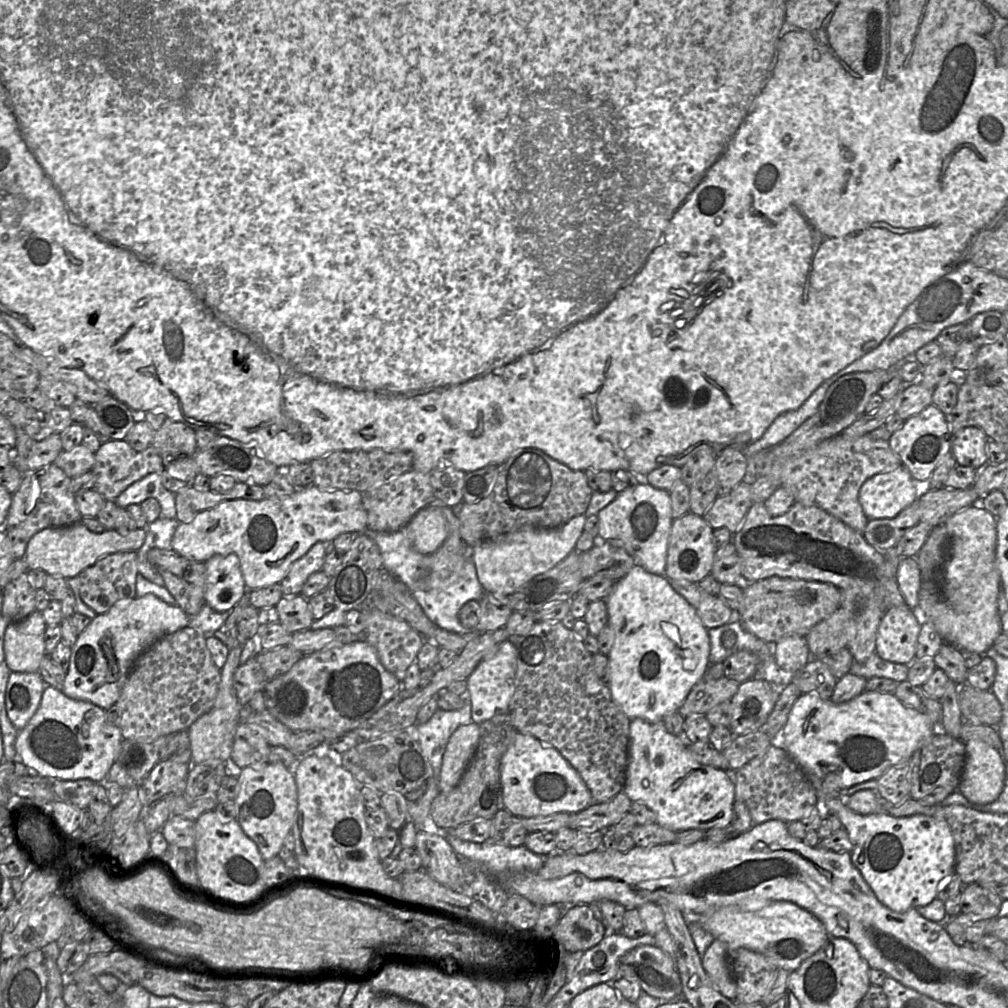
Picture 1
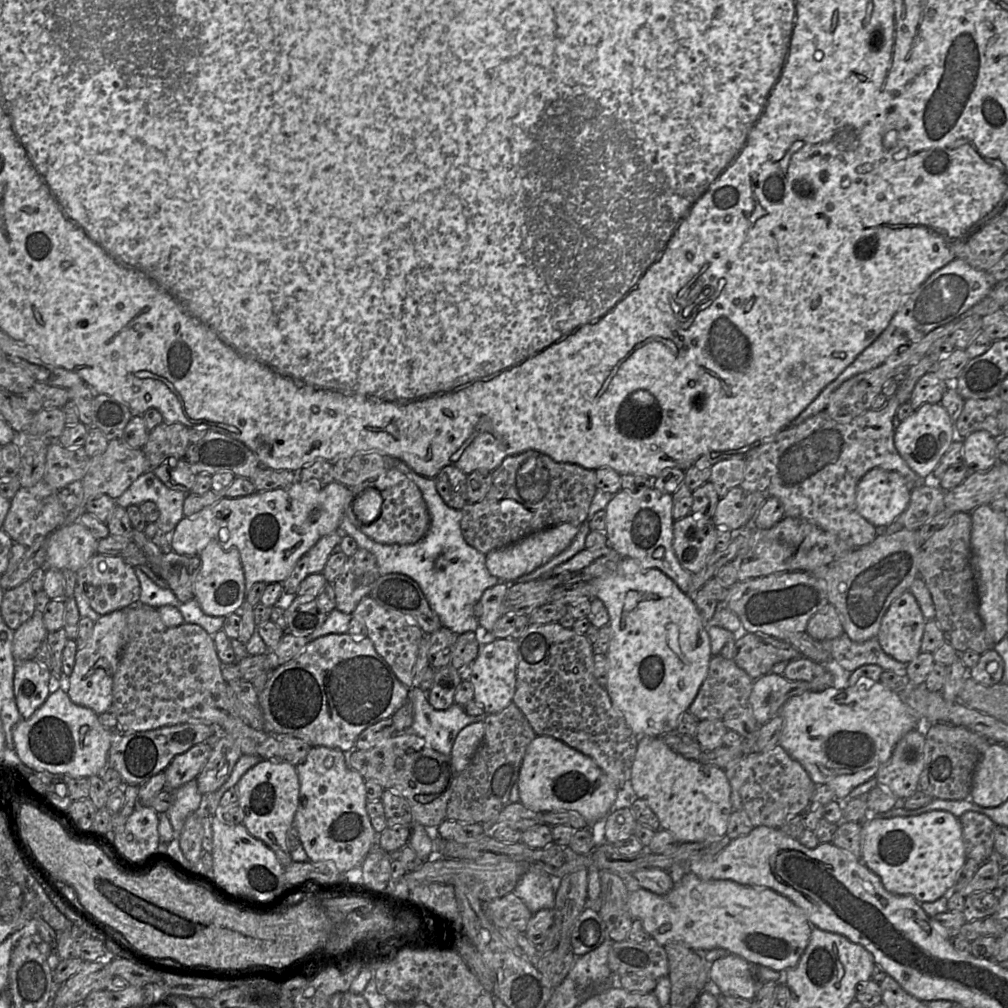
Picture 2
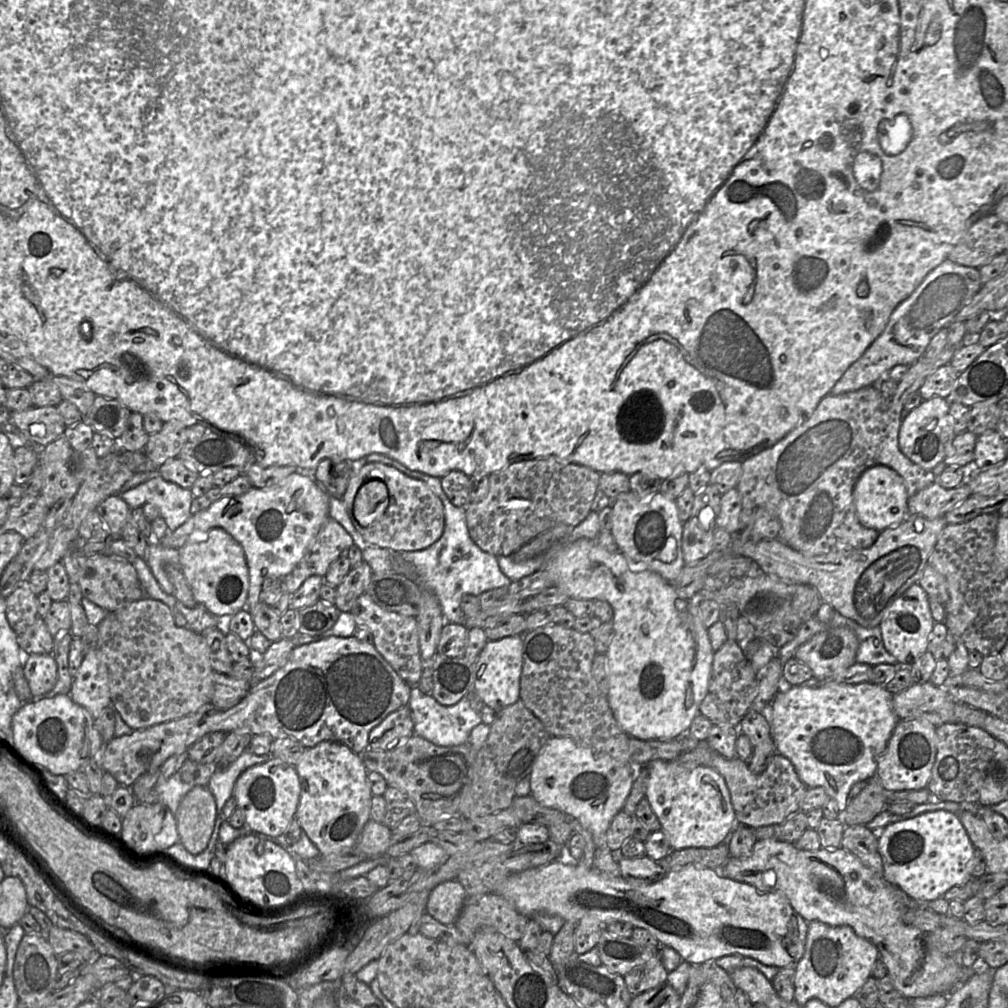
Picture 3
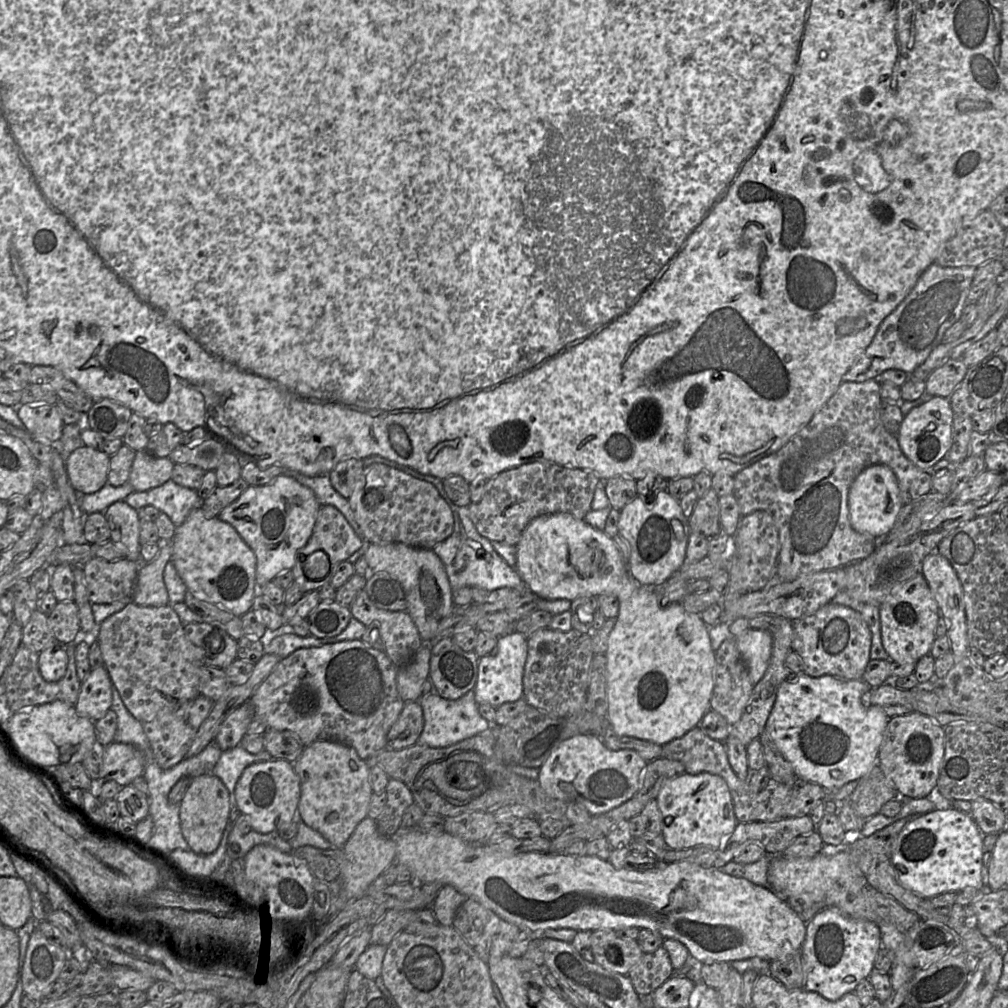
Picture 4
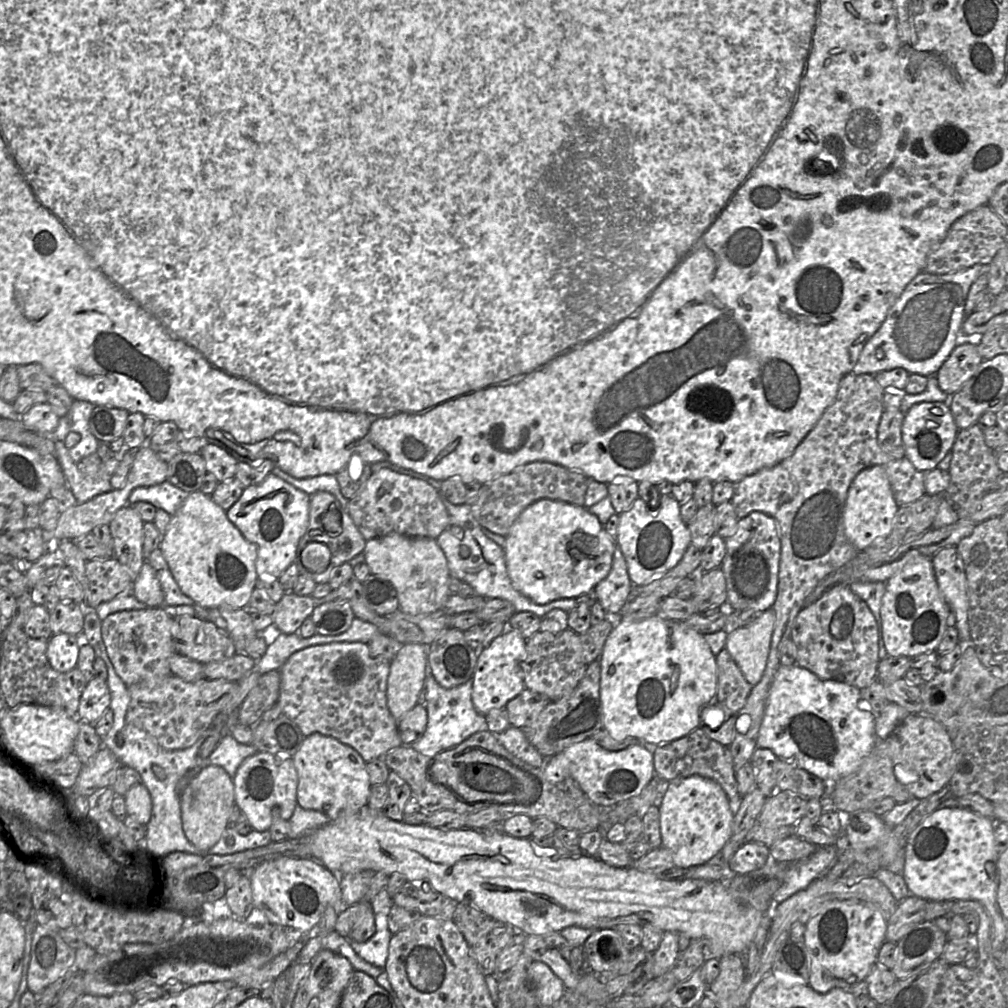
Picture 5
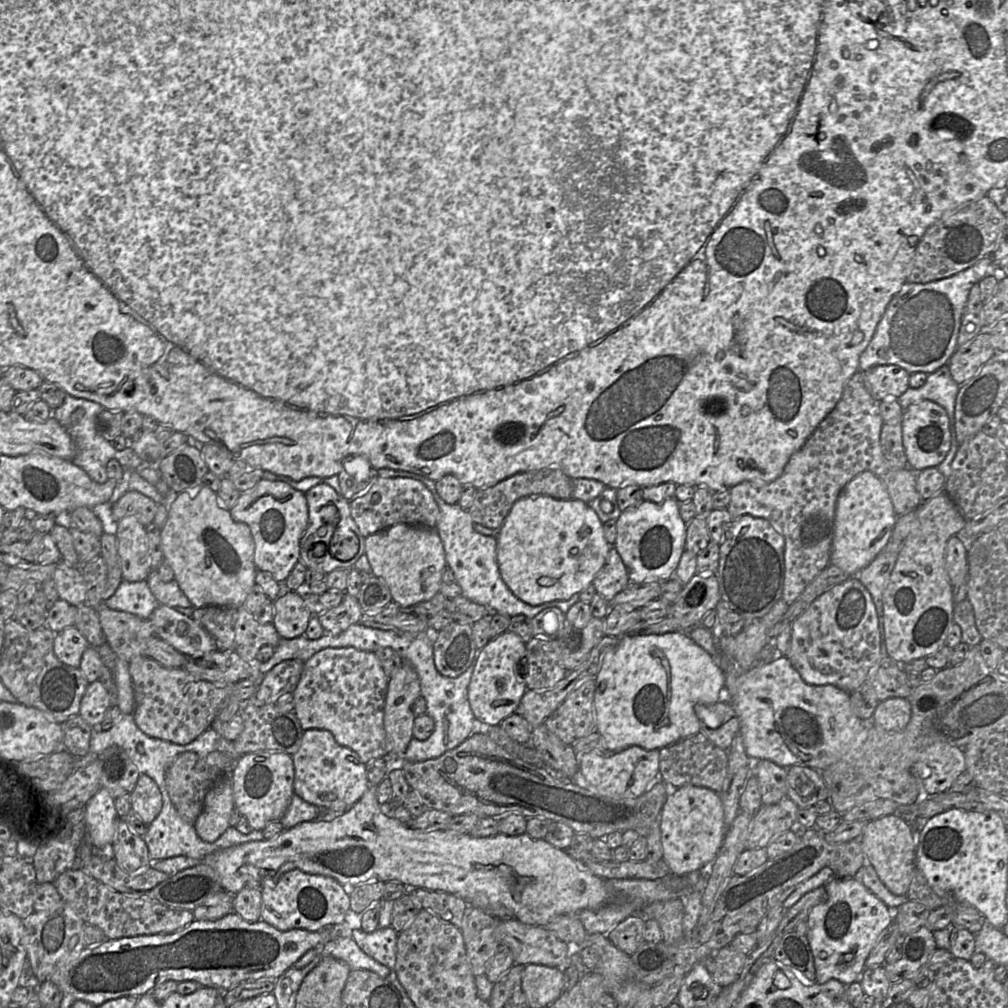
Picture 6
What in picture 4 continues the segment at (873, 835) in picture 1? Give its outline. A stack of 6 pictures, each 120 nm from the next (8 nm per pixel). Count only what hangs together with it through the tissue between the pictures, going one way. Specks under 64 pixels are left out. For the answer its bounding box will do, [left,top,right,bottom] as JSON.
[890,808,985,899]

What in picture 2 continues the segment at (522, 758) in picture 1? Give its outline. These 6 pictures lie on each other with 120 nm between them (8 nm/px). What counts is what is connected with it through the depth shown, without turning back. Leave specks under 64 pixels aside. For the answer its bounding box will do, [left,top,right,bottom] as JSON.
[517,735,619,846]

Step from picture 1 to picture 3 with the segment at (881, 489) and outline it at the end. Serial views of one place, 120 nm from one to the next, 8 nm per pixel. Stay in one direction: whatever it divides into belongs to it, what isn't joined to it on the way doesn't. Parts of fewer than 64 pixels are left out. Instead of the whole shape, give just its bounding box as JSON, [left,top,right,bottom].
[853,465,908,532]

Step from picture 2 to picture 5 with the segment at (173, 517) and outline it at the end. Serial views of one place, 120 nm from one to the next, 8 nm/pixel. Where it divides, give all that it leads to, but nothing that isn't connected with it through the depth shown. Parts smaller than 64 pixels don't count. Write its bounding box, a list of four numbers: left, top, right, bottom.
[129,481,190,516]

